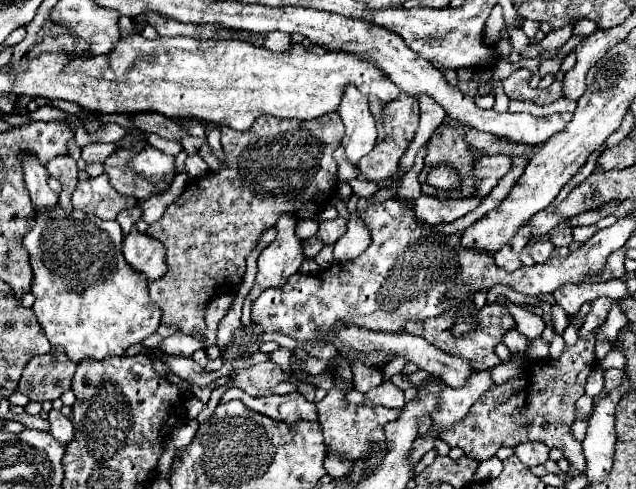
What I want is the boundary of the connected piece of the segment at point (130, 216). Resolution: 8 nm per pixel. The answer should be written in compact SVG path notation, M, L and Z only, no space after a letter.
M135 206L131 210L123 210L119 216L117 216L117 222L121 224L122 232L127 234L127 230L141 218L141 206Z

